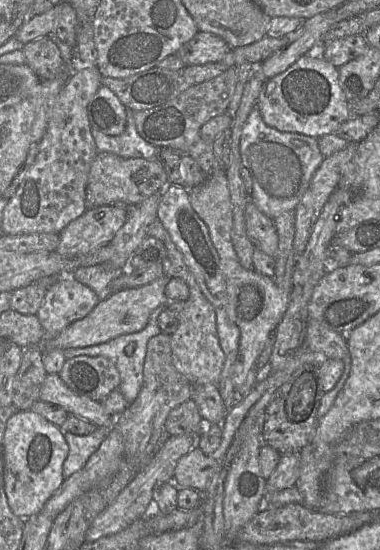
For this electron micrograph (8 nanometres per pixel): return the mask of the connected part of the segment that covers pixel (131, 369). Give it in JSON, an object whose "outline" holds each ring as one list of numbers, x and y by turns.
{"outline":[[159,307,155,309,148,320,146,327,140,332,125,334,118,336,108,342,97,344,82,348,71,348,63,350,66,359,77,356,103,356,111,360,120,374,120,384,118,389,123,394,128,404,131,404,139,395,143,384,143,366,146,356,147,343,152,338,161,334,158,327,157,319,159,314,166,309,166,307]]}

